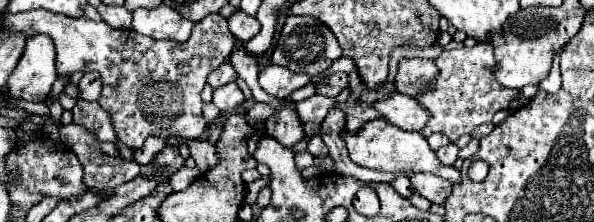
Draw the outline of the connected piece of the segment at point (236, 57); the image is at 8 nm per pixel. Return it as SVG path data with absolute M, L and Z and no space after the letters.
M239 43L239 47L235 47L235 53L231 55L231 63L235 65L235 71L239 73L239 77L249 85L255 101L267 103L267 105L271 105L273 109L279 109L279 107L281 107L281 99L269 97L269 95L261 89L261 85L257 83L257 73L259 73L257 61L253 61L253 57L247 55L247 51L245 51L245 47L243 47L241 43Z

